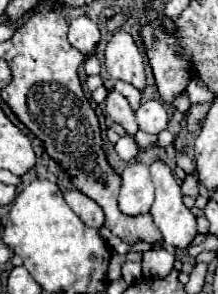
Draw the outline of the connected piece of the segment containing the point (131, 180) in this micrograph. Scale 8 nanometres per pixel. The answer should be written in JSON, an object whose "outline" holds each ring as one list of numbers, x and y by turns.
{"outline":[[131,162,121,174,119,210,127,216,147,214,153,204,153,182,149,168,141,162]]}

